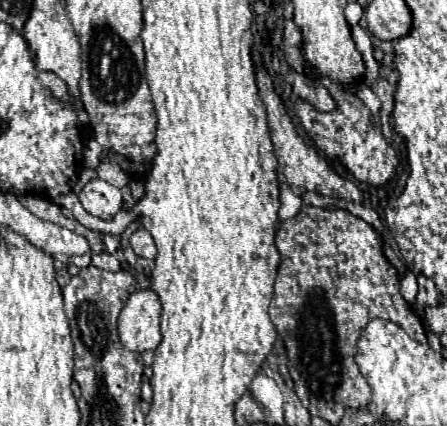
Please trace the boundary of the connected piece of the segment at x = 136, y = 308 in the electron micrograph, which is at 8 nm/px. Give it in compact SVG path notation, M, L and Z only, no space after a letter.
M152 289L134 291L118 317L118 335L126 349L144 353L156 349L160 335L160 299Z

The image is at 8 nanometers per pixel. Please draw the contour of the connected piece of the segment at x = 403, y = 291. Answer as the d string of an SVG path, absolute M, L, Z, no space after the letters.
M408 271L402 279L400 279L400 295L406 299L406 303L414 305L418 293L418 284L416 275L412 271Z

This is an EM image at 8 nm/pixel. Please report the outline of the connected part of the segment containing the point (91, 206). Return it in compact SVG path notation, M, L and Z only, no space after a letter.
M102 179L88 181L78 193L78 199L90 215L100 217L104 221L110 221L122 207L120 189Z

